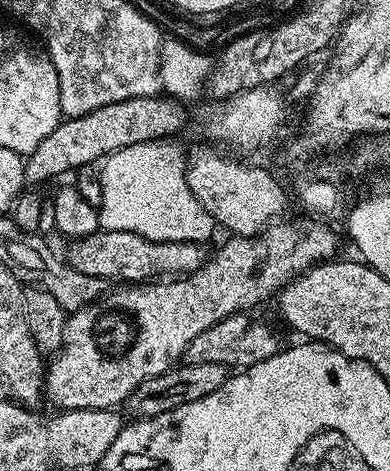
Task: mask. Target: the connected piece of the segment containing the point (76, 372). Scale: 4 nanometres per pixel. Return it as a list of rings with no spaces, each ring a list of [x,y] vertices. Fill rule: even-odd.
[[[302,216],[303,218],[295,219],[291,224],[281,224],[280,221],[274,221],[266,230],[260,231],[254,238],[241,238],[238,236],[228,237],[227,243],[220,248],[216,254],[212,253],[208,257],[205,265],[197,272],[188,274],[186,276],[176,277],[174,280],[159,280],[154,284],[123,284],[110,294],[104,293],[102,296],[90,302],[85,308],[74,311],[66,319],[66,326],[64,328],[64,342],[63,346],[50,359],[49,365],[45,370],[45,394],[51,402],[60,411],[64,410],[110,410],[112,408],[119,408],[126,403],[130,394],[138,388],[141,384],[145,384],[145,380],[149,380],[153,376],[161,376],[166,370],[172,369],[186,355],[187,349],[191,347],[191,341],[196,336],[201,336],[201,332],[205,332],[205,328],[209,328],[213,324],[217,324],[221,320],[225,320],[234,314],[241,314],[244,312],[254,311],[254,306],[259,306],[267,297],[278,295],[279,291],[284,286],[289,285],[298,274],[303,274],[306,270],[312,270],[314,266],[318,266],[321,262],[332,261],[336,257],[335,254],[339,250],[339,238],[326,226],[326,221],[320,220],[315,216]]]

